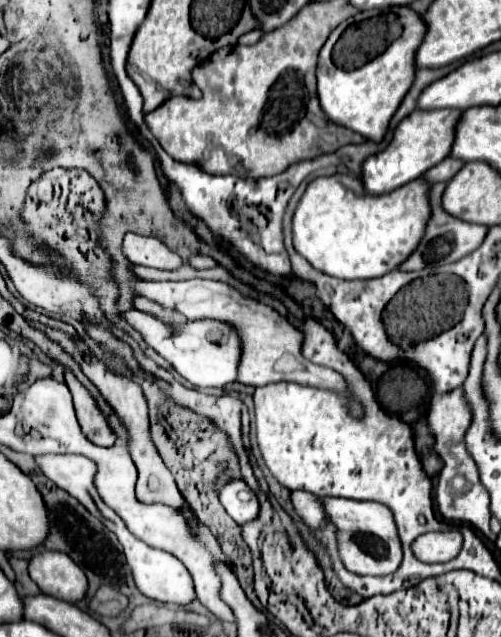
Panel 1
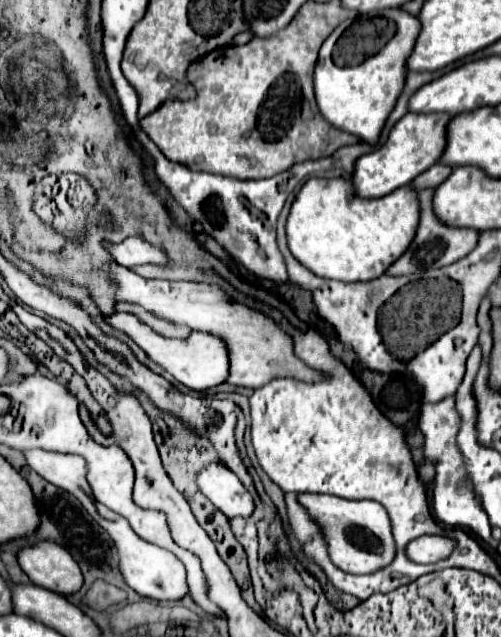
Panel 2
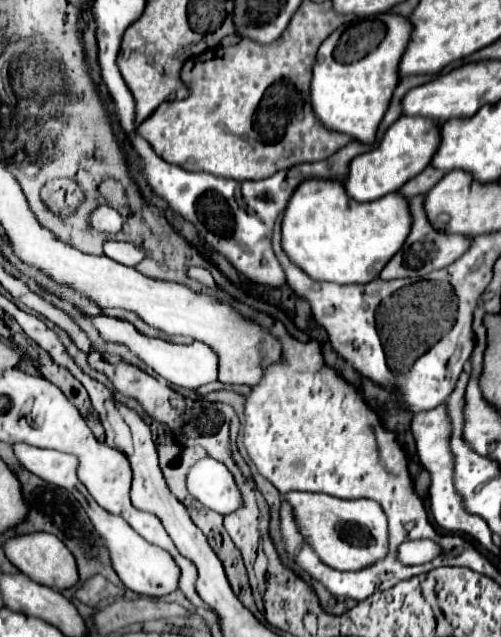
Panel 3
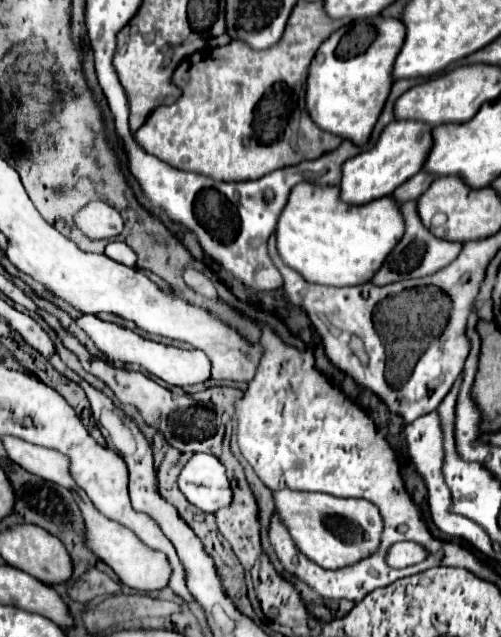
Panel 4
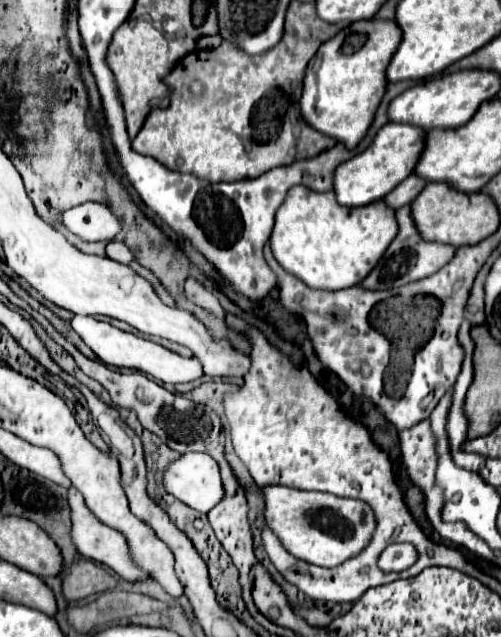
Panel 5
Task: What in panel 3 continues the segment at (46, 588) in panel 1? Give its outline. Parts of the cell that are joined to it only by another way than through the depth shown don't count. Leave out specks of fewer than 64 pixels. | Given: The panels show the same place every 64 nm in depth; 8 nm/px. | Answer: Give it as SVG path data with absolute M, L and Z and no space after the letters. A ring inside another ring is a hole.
M36 532L36 534L26 534L26 536L12 538L12 540L6 542L4 552L14 566L18 566L30 580L36 580L38 584L44 584L44 586L54 588L54 590L66 590L66 588L72 588L78 582L78 568L76 568L74 556L52 534Z

